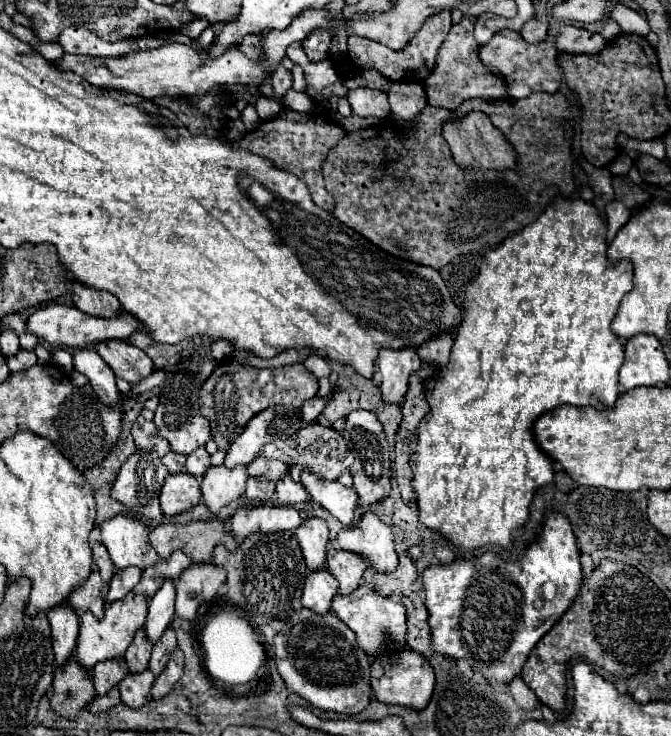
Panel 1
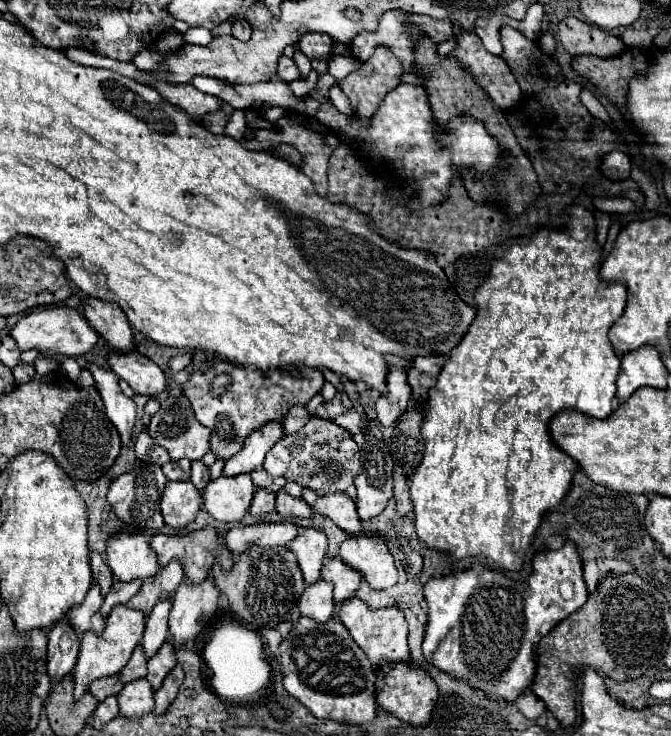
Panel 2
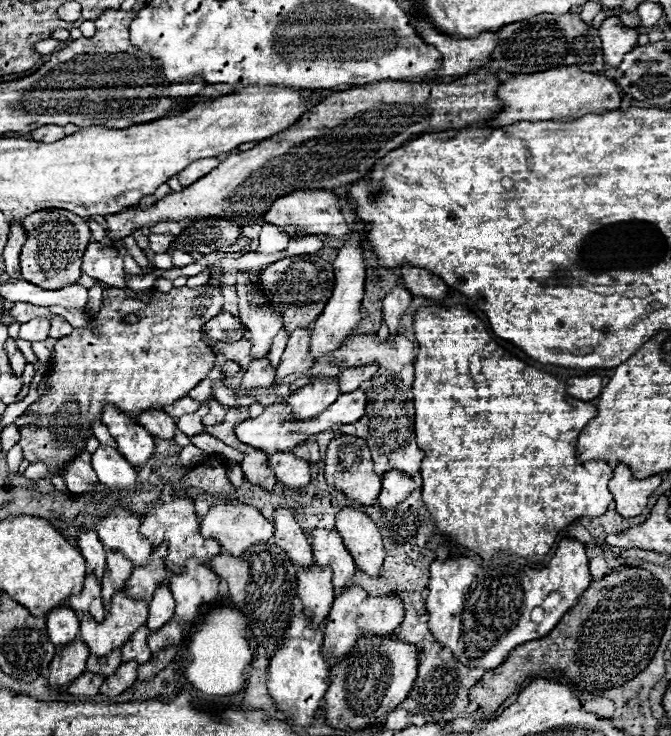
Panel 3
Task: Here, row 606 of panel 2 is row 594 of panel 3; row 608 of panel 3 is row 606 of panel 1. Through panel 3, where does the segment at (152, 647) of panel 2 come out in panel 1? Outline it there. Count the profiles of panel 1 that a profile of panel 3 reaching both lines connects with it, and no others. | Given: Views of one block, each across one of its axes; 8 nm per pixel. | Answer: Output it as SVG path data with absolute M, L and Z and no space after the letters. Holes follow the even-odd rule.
M166 578L164 584L162 584L162 588L154 594L154 598L150 598L144 630L146 630L148 640L152 644L154 644L154 640L158 640L158 636L172 622L172 616L174 616L174 596L176 596L174 582L170 578Z

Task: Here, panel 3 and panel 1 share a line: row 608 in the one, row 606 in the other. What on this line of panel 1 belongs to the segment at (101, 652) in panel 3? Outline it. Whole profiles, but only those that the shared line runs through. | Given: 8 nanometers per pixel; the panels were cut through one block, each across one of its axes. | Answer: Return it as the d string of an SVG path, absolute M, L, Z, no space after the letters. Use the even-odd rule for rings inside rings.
M132 592L120 600L114 600L112 604L106 604L106 612L102 620L96 620L92 612L84 612L80 616L80 636L78 636L78 650L76 650L78 662L86 666L86 670L92 670L96 662L124 656L126 648L134 638L134 632L144 626L146 612L148 612L146 596L138 596Z

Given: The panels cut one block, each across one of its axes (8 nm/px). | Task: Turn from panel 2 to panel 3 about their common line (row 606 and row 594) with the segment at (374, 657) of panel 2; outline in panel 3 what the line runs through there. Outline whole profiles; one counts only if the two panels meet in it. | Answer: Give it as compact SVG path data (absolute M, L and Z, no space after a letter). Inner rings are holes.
M348 586L340 596L336 596L332 610L326 622L326 636L324 636L324 650L330 652L330 664L336 664L350 652L352 644L362 636L388 636L394 632L396 626L402 624L404 618L404 604L398 596L370 596L364 588Z

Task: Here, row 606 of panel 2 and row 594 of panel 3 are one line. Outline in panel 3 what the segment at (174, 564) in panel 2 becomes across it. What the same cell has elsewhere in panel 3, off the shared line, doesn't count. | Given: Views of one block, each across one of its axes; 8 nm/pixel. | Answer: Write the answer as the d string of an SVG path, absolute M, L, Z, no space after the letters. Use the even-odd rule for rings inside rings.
M160 544L150 554L150 564L144 564L142 568L134 568L130 574L130 580L126 580L126 592L132 598L138 600L150 600L154 596L154 590L166 582L166 568L164 568L164 556L166 556L166 544Z

